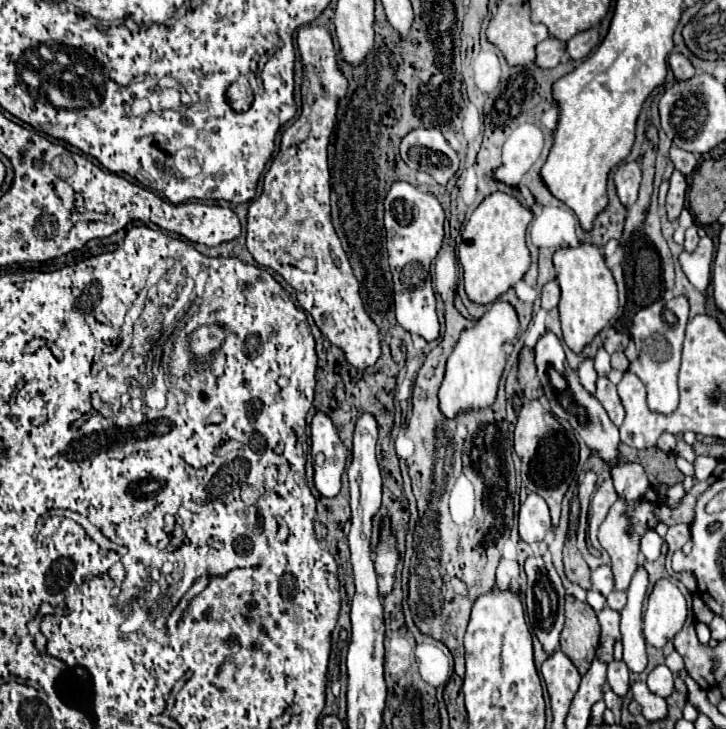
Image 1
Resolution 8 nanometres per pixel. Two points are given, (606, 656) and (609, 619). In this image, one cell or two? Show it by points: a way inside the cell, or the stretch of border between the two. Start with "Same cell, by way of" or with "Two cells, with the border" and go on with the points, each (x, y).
Same cell, by way of (607, 636)

